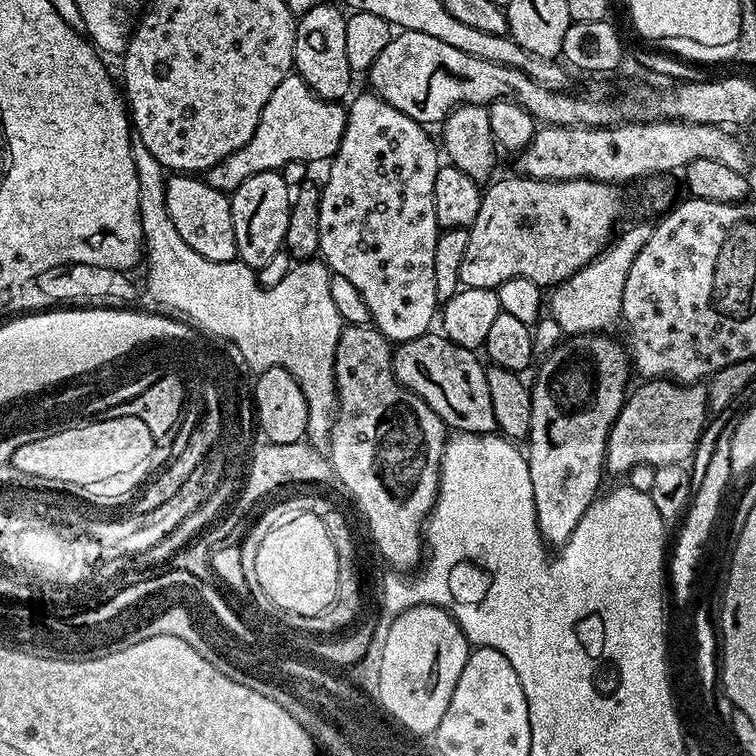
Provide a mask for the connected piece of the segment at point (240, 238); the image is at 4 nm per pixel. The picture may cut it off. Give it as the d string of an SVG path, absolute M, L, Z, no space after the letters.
M259 172L242 186L231 192L232 217L234 218L234 242L236 255L243 264L254 270L266 266L274 254L278 254L285 247L287 222L290 221L292 199L290 187L283 181L281 173Z

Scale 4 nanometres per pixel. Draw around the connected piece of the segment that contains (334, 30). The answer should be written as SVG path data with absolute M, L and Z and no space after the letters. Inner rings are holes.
M321 2L309 12L303 13L296 22L296 41L294 42L295 75L301 76L310 90L321 100L343 101L344 95L352 88L354 74L350 62L346 62L346 22L345 9Z

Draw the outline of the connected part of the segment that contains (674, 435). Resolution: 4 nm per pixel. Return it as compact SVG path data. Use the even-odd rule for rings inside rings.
M644 380L641 388L633 387L625 399L622 410L608 431L608 445L604 467L609 473L627 474L631 468L643 464L684 464L692 456L700 435L704 432L704 419L710 416L708 390L703 383L681 384L674 380Z

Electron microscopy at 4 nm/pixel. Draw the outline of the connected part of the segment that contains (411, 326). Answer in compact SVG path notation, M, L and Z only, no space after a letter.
M365 90L360 97L346 108L348 121L346 122L346 130L344 131L345 141L351 140L388 140L388 152L382 145L376 144L373 148L348 148L347 143L338 146L336 155L332 157L328 168L328 181L323 182L322 191L320 193L320 213L318 214L318 231L321 238L319 255L325 264L335 275L348 279L358 294L362 294L362 300L366 302L368 314L371 323L387 338L390 342L403 342L413 340L419 336L429 335L428 328L438 316L438 301L436 299L436 287L434 286L434 246L442 231L440 224L436 221L435 216L435 179L441 168L439 163L435 164L415 164L412 160L436 160L441 159L442 152L434 141L428 137L429 129L425 125L414 122L414 118L410 118L406 114L402 114L402 110L394 110L394 106L390 106L390 102L386 102L381 96L376 95L371 90Z

